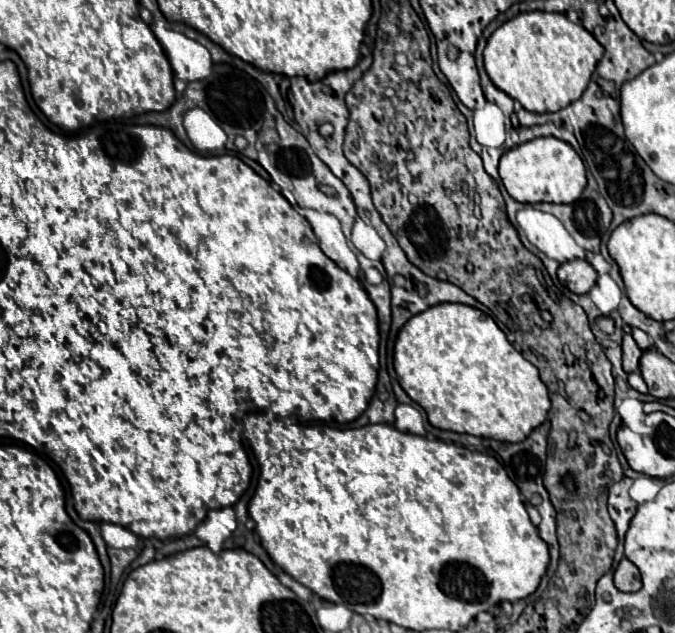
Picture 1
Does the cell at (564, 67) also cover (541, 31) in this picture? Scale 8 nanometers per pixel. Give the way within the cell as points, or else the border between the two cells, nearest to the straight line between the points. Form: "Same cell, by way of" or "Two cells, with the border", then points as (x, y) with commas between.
Same cell, by way of (549, 47)

